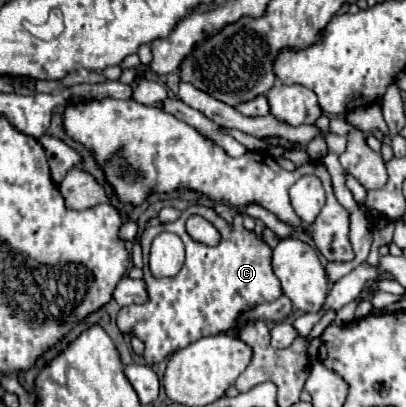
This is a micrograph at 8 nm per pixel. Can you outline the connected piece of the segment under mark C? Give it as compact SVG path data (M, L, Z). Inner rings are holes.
M191 206L183 210L181 216L171 224L157 224L145 228L139 242L143 246L143 280L147 284L149 298L143 304L131 304L121 308L117 316L117 326L123 334L135 334L145 342L143 356L149 364L163 360L177 348L185 348L185 344L193 344L193 340L199 340L201 336L213 336L231 330L243 310L261 302L273 302L283 294L281 284L271 270L269 244L255 232L247 230L243 226L243 218L235 218L231 224L227 224L211 208ZM191 214L207 218L221 232L223 238L219 246L201 246L199 242L189 238L189 234L185 232L185 220ZM163 230L177 234L187 248L185 266L177 276L169 278L169 282L157 282L147 266L149 246L153 238Z

